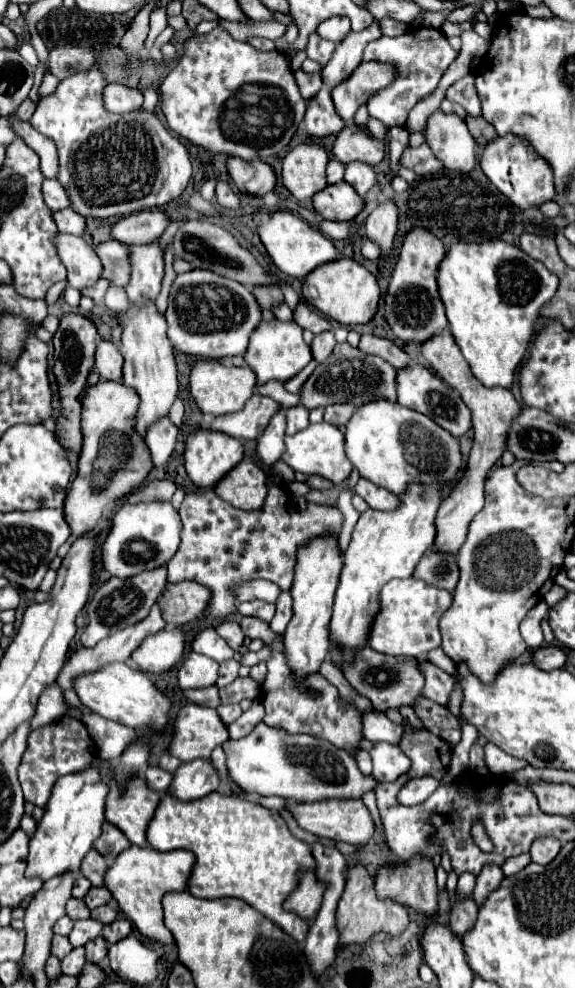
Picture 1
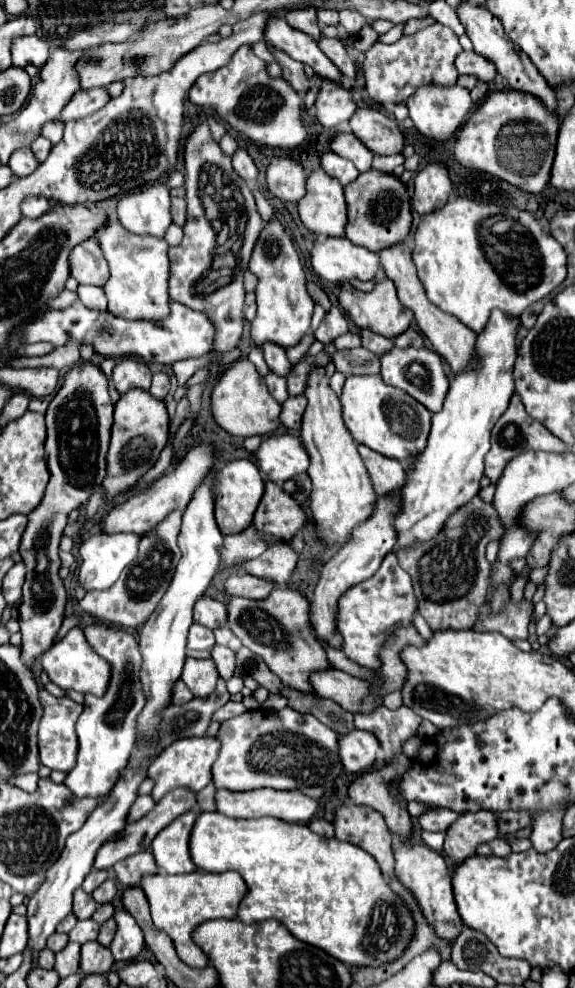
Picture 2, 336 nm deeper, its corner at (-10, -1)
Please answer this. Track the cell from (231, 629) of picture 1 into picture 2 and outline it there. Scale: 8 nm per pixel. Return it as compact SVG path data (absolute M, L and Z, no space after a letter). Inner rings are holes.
M201 596L193 610L193 620L197 624L205 624L207 628L223 628L227 624L227 608L223 602L213 600L209 596Z

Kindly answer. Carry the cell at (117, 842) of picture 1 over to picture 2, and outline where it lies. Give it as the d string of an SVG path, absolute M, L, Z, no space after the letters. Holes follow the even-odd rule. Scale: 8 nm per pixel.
M139 852L139 854L129 856L129 858L121 860L119 864L115 864L115 874L117 874L117 880L123 884L123 888L139 886L143 876L157 874L157 872L159 872L159 868L157 868L151 852Z

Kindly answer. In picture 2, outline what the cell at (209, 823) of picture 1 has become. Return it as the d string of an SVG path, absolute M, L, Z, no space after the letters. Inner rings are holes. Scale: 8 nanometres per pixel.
M201 812L197 822L195 822L195 828L193 828L193 834L191 834L191 856L193 856L193 862L205 870L205 872L213 872L213 874L221 874L221 872L239 872L241 878L245 880L247 888L249 888L249 894L243 898L241 906L239 906L239 920L245 922L245 924L257 924L257 922L263 922L263 920L279 920L283 926L287 926L287 930L293 932L293 936L297 940L303 940L305 944L311 944L311 946L317 946L321 948L323 952L327 952L329 956L341 960L343 964L347 966L367 966L367 964L389 964L389 962L395 962L399 960L399 956L403 956L403 952L407 950L407 944L411 944L413 936L415 936L415 920L413 920L413 914L411 910L407 908L407 904L403 902L403 898L399 894L395 894L379 864L361 848L357 848L355 844L351 842L341 842L337 838L323 838L315 832L311 832L305 824L289 824L289 822L283 822L283 820L277 820L277 818L251 818L251 820L237 820L237 818L229 818L229 816L223 816L219 812Z

